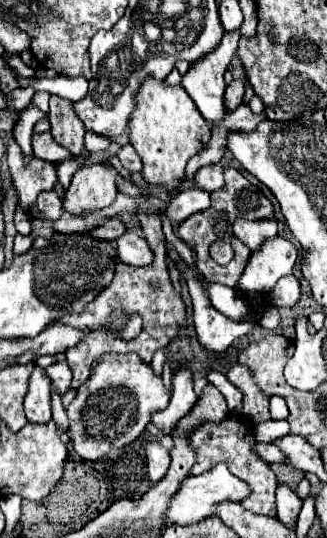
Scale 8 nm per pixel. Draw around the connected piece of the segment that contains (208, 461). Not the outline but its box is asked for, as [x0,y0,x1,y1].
[191,415,277,515]

